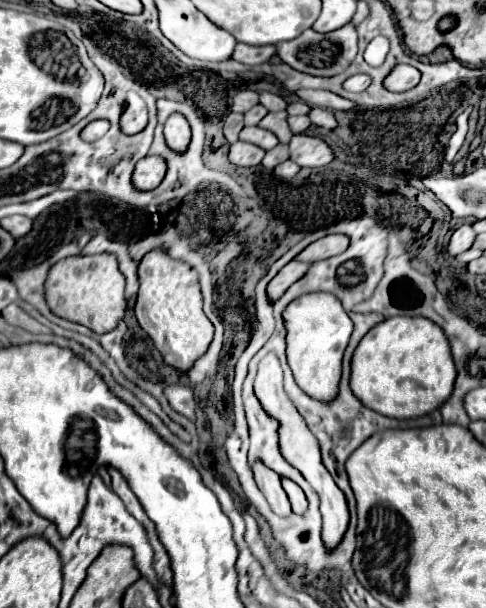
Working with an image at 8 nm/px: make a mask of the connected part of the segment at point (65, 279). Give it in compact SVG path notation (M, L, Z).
M112 254L96 256L70 256L48 272L46 280L46 300L52 312L70 322L82 324L96 334L112 332L120 320L126 316L128 300L124 296L126 280L118 270L118 262Z

